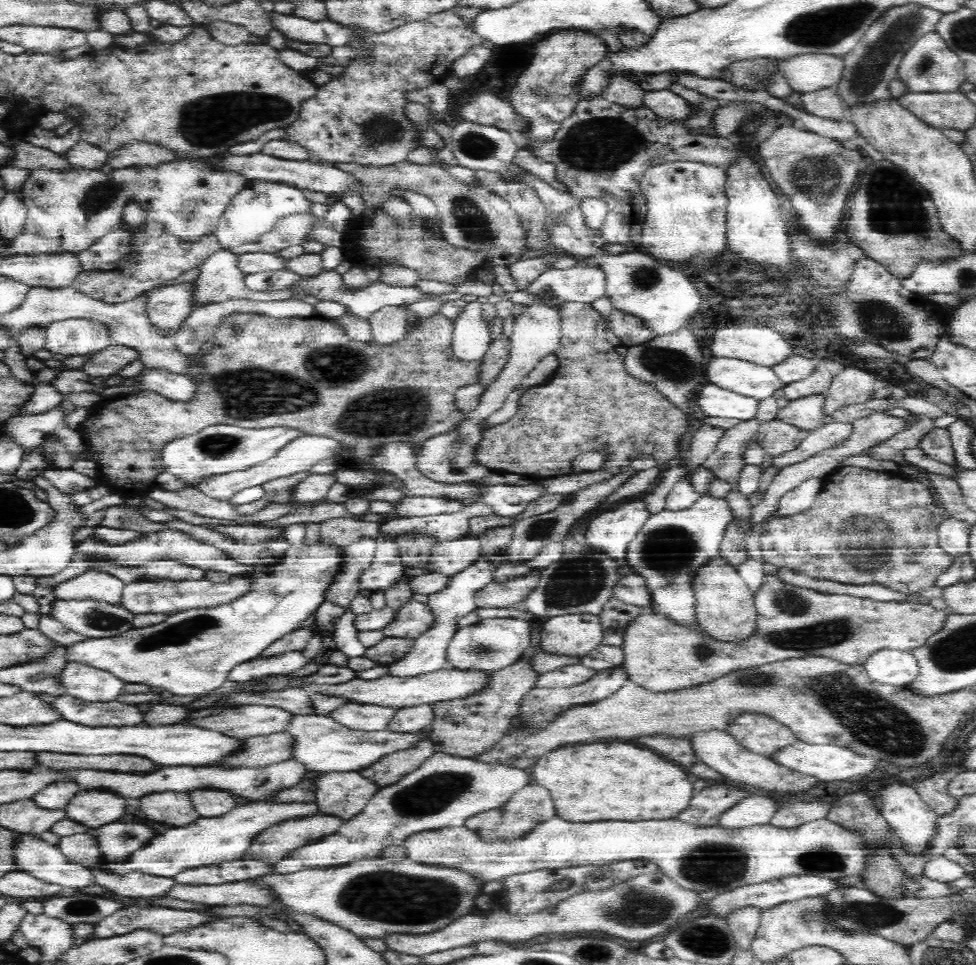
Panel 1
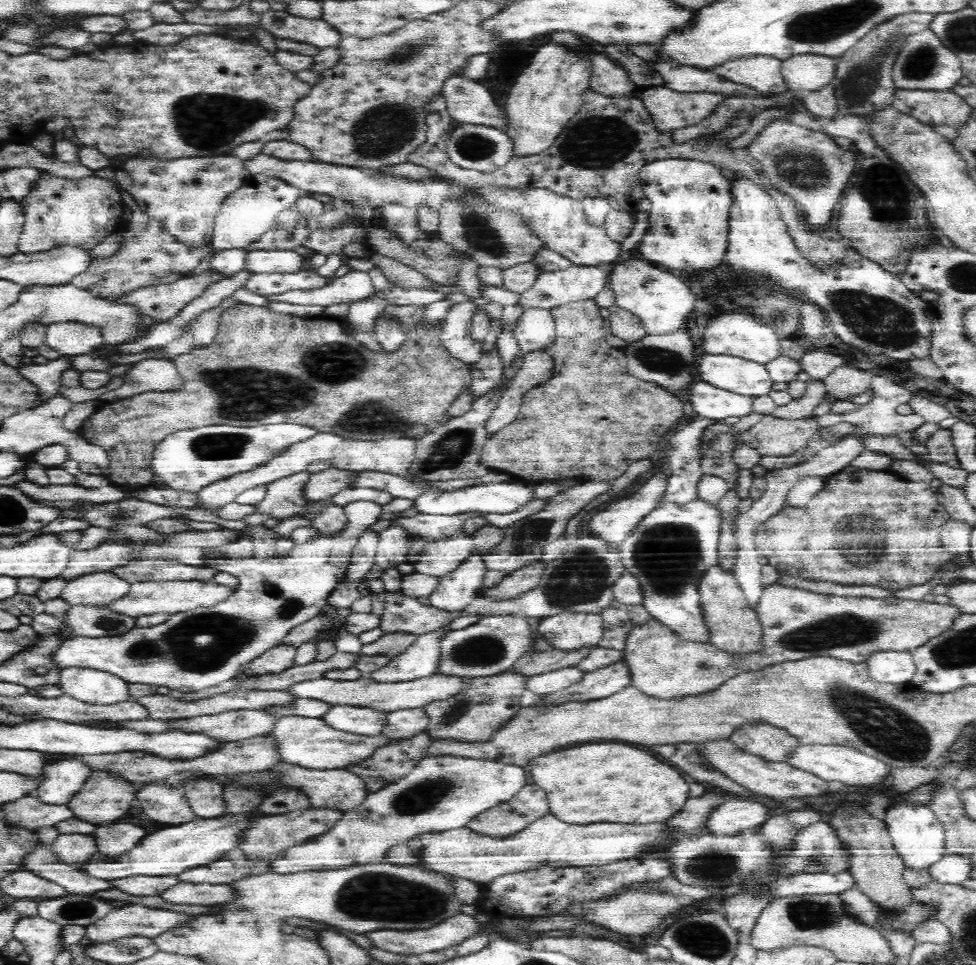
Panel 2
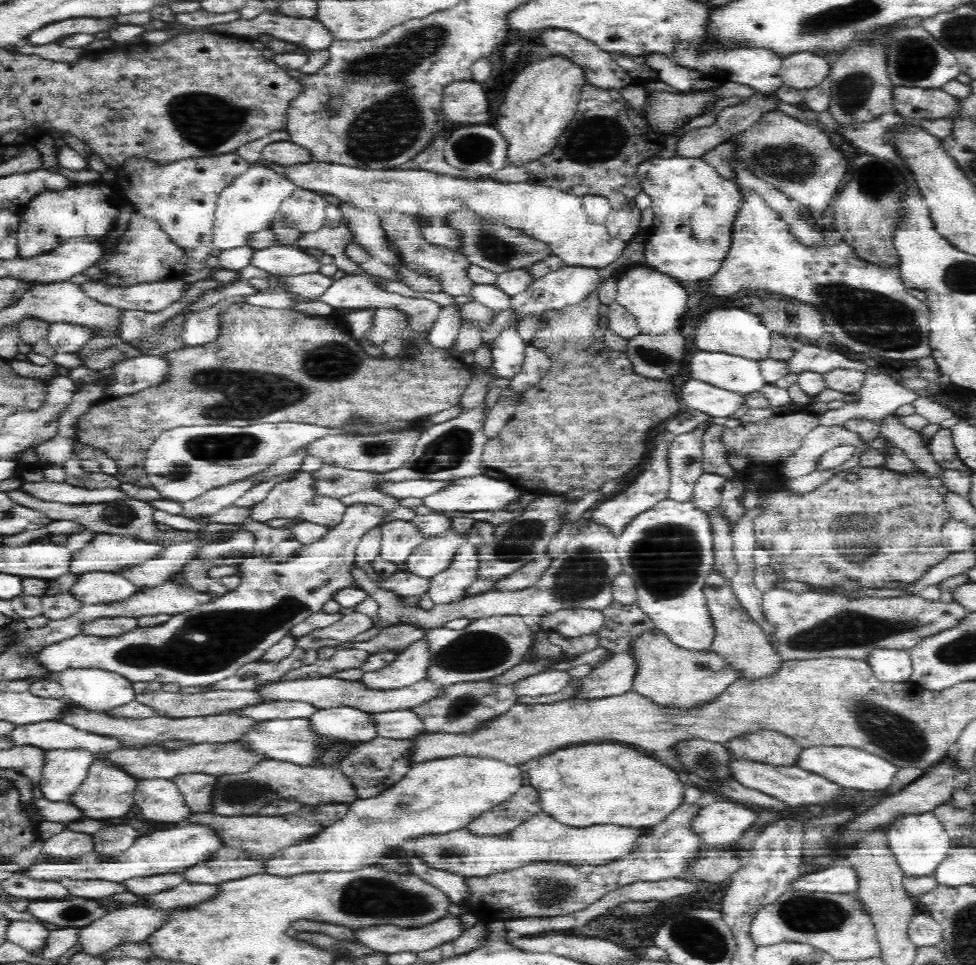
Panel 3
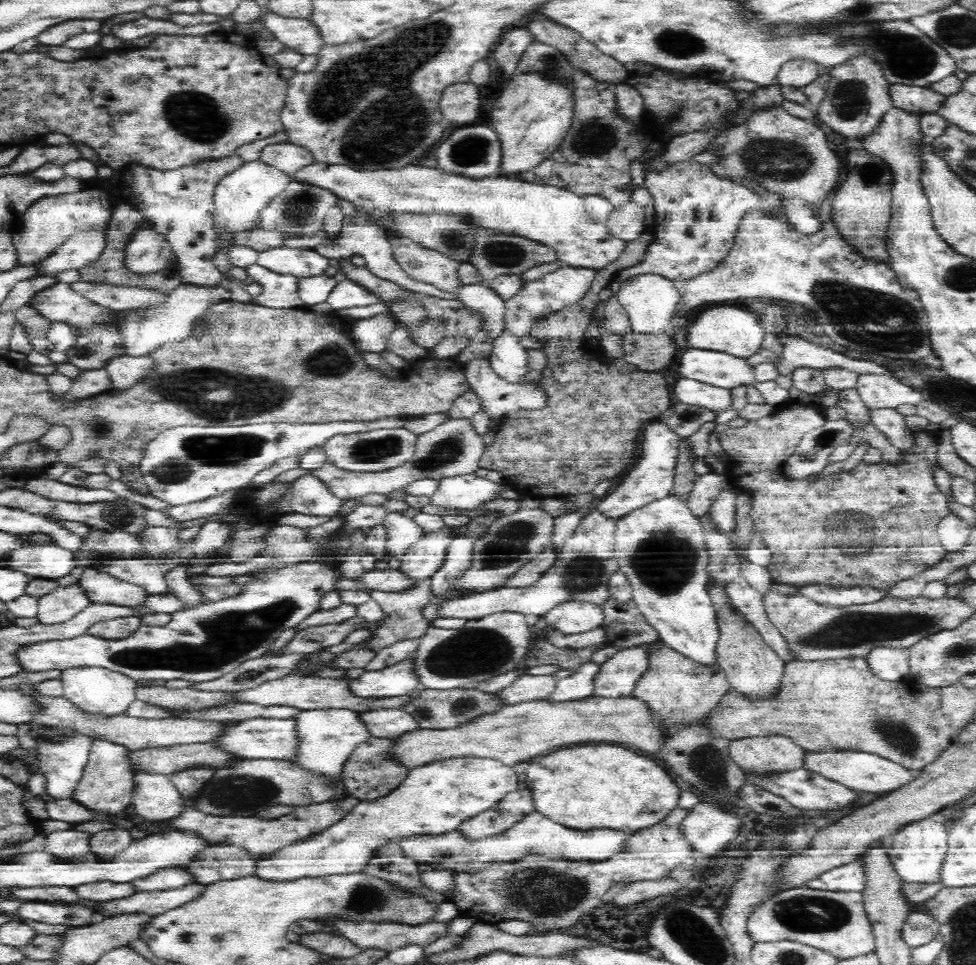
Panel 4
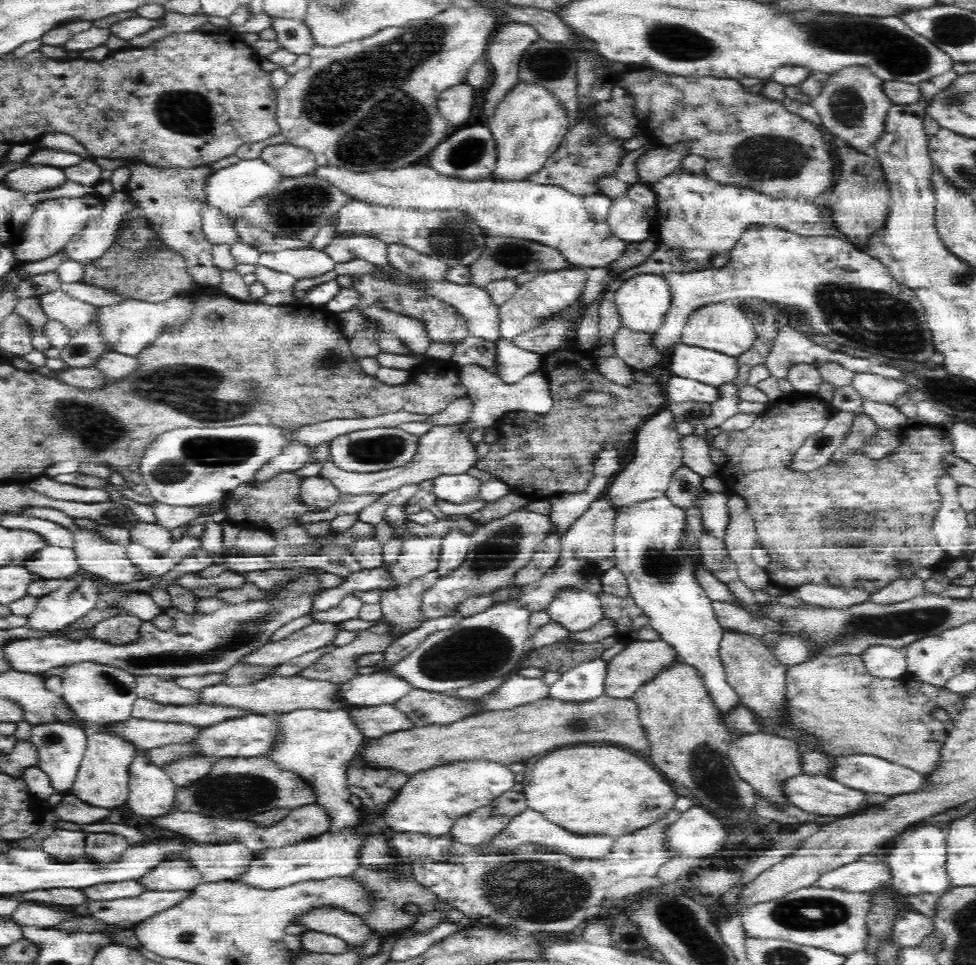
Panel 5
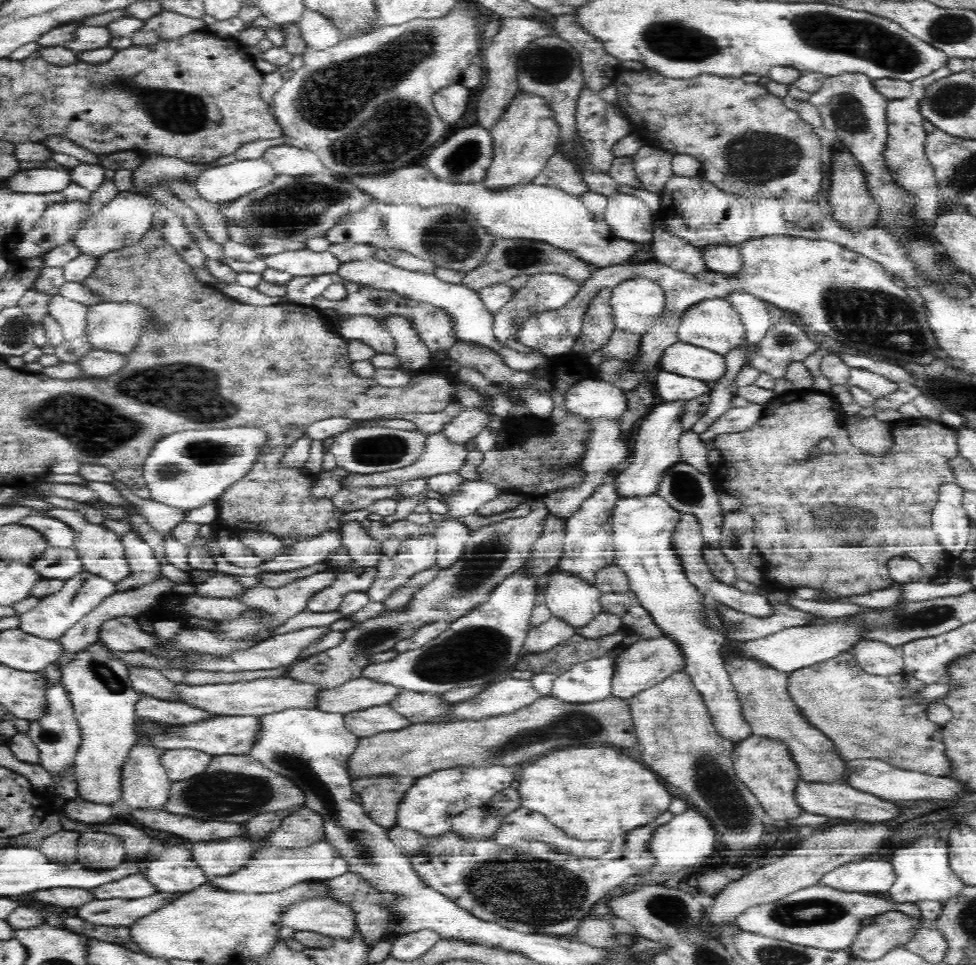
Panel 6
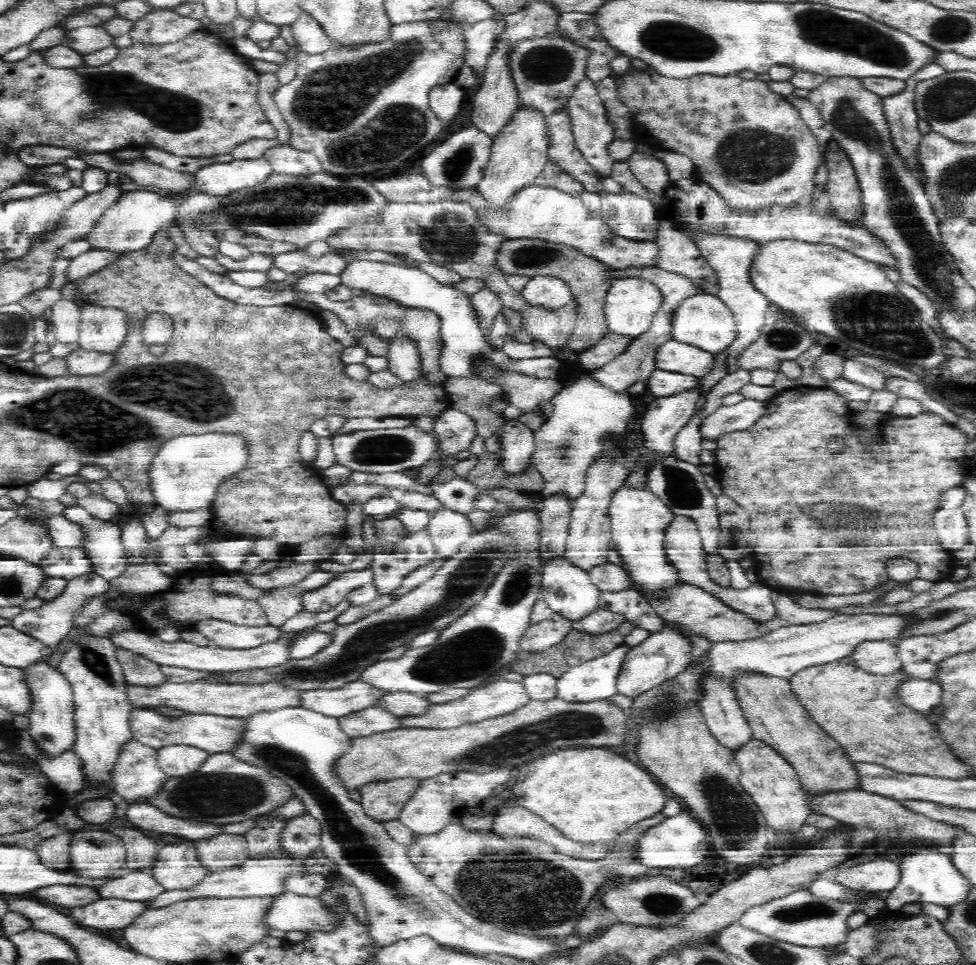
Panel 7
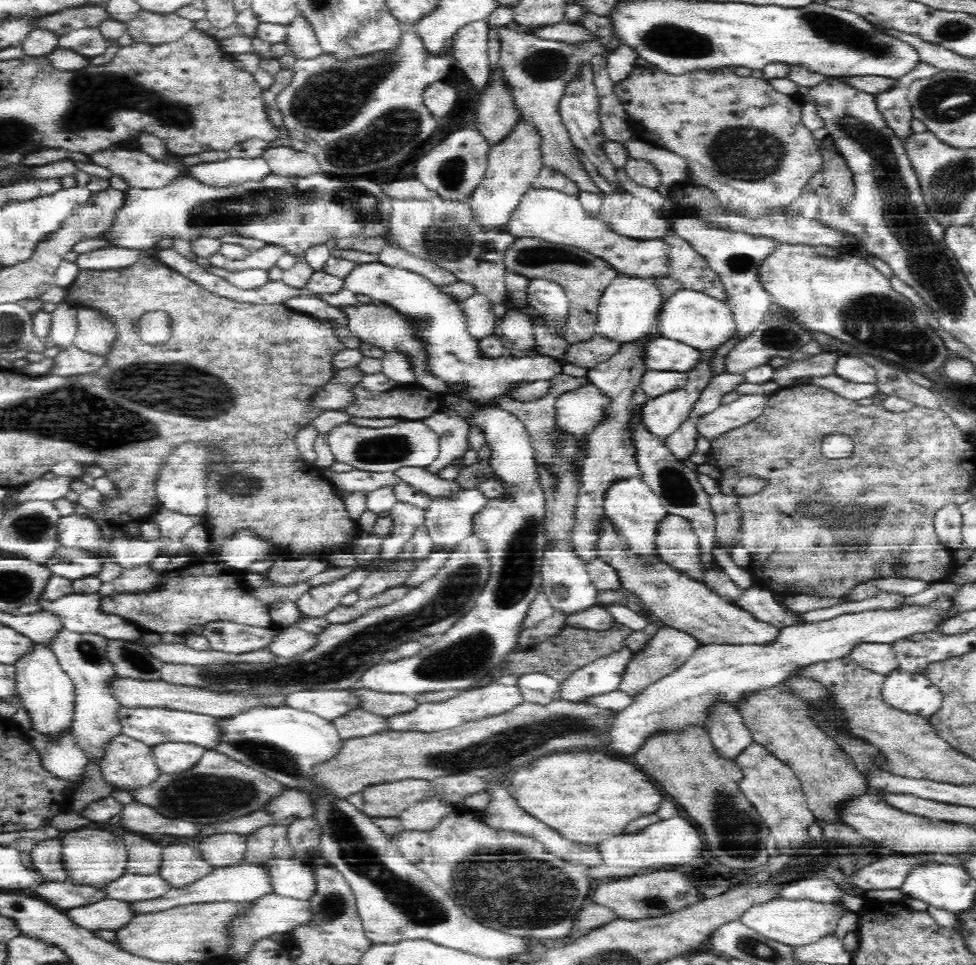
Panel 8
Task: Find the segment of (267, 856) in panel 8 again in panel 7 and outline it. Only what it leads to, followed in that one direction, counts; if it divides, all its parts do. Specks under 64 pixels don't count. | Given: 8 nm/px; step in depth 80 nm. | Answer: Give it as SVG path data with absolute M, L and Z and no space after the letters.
M271 813L256 817L253 828L244 834L248 842L249 856L260 857L272 848L281 848L279 835L283 832L284 822L283 816L274 816Z

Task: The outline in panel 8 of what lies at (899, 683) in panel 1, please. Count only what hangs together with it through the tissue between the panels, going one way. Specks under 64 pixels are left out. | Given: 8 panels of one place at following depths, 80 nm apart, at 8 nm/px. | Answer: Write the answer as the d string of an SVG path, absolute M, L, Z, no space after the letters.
M862 643L856 645L850 655L854 662L872 672L889 675L891 672L900 670L893 644Z

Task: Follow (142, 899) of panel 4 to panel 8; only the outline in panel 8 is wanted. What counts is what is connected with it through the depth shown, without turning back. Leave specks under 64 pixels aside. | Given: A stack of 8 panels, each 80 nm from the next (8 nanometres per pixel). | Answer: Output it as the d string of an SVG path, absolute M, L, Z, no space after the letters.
M102 900L92 906L72 908L66 912L70 918L88 930L114 930L126 926L137 914L133 903L122 900Z

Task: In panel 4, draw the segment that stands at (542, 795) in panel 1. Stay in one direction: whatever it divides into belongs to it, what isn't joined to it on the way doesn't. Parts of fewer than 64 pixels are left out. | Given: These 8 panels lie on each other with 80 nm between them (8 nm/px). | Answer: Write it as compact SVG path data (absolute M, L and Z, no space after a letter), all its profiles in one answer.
M521 786L491 809L468 819L460 826L459 832L468 836L468 839L497 836L514 828L526 815L536 811L532 789Z

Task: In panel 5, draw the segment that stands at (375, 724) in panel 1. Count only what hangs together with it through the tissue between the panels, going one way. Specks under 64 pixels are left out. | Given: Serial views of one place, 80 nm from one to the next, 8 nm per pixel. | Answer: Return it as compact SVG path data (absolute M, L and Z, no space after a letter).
M304 709L288 712L279 718L287 726L287 739L279 744L279 751L271 760L280 763L284 769L296 770L304 780L311 781L319 789L318 804L328 807L332 817L332 829L352 825L356 820L357 808L348 803L351 794L346 786L346 772L360 746L367 742L360 726L350 711Z

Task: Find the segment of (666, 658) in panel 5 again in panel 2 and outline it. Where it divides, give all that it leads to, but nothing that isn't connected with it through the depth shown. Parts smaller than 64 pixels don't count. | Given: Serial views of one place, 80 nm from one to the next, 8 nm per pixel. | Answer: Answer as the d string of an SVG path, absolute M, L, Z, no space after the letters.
M620 661L612 666L586 673L580 682L572 684L569 688L537 694L539 700L536 705L532 706L532 710L537 708L541 712L548 712L548 710L554 710L572 702L588 703L601 700L627 688L630 684L630 671L626 663Z

